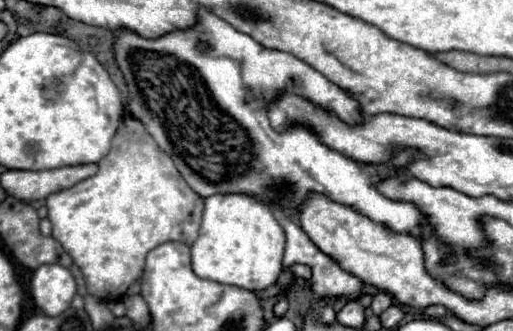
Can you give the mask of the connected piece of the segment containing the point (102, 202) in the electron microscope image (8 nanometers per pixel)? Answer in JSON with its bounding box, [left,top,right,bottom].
[46,113,204,301]

